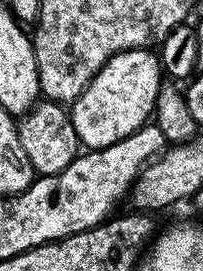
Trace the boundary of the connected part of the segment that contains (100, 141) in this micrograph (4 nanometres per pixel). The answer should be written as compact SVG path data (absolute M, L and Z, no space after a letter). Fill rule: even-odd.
M152 49L123 51L102 69L86 85L86 89L70 105L70 114L74 121L74 133L78 133L81 144L93 151L101 151L114 141L130 137L145 123L153 118L155 99L162 84L162 68L157 52Z

